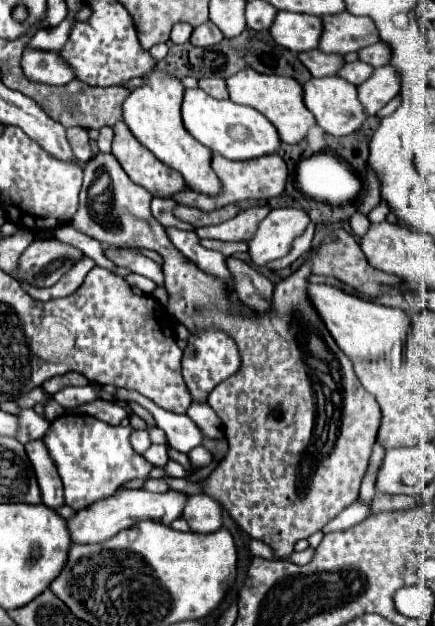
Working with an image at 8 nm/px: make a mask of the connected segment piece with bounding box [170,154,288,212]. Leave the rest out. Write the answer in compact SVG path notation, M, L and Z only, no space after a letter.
M214 154L212 156L212 170L220 178L220 184L222 184L222 192L220 194L206 196L206 194L194 192L190 188L184 188L182 192L176 192L170 198L176 200L178 204L196 206L196 208L208 212L208 210L218 210L229 204L240 202L240 200L268 200L268 198L280 196L284 192L286 176L288 176L286 162L278 154L268 154L268 156L262 156L262 158L244 160L244 162L234 162L234 160L228 160L228 158L220 156L220 154Z

